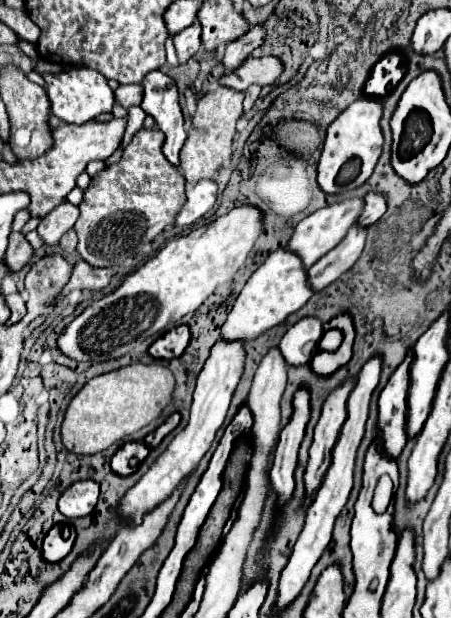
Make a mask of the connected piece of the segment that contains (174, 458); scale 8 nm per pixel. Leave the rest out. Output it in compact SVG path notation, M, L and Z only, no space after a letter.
M219 340L211 348L211 356L205 362L205 366L197 378L189 424L169 442L165 452L153 462L153 466L147 470L147 474L125 494L125 498L117 506L117 516L121 516L123 522L125 520L133 520L133 522L141 520L141 512L149 512L149 508L153 508L153 504L157 504L157 500L165 500L165 496L169 496L169 492L173 492L173 488L177 488L177 484L181 480L185 480L197 468L199 460L209 450L217 430L221 428L221 424L225 420L231 396L233 396L235 386L243 372L243 362L245 362L243 344L237 344L237 342L225 344L223 340Z

